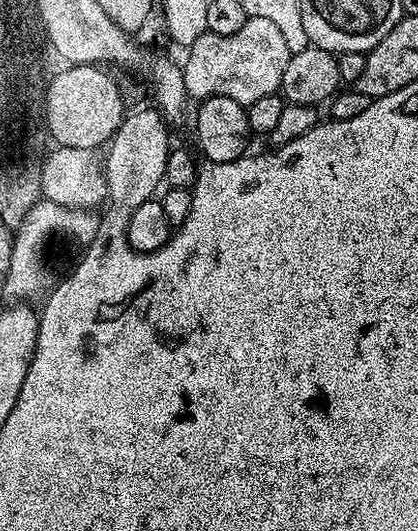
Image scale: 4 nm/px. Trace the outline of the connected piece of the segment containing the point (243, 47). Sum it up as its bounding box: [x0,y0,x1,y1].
[182,18,292,107]

